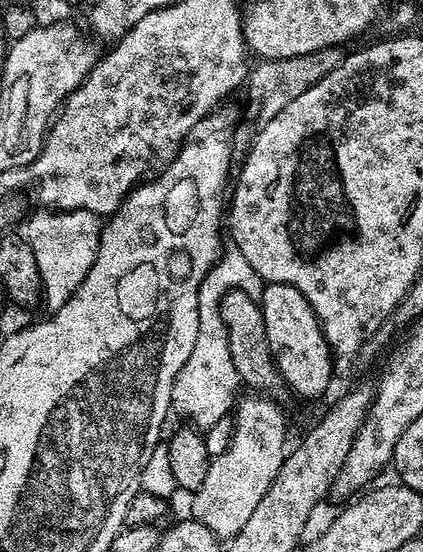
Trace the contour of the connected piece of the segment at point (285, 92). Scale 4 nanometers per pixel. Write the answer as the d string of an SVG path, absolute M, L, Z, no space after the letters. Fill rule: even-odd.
M342 45L327 47L325 50L310 52L307 55L298 55L297 58L264 60L257 63L257 74L250 73L244 80L243 94L249 97L249 103L245 106L245 116L251 120L257 119L258 125L264 125L272 121L281 113L285 106L294 98L300 97L309 90L317 80L325 77L342 62L347 55Z

